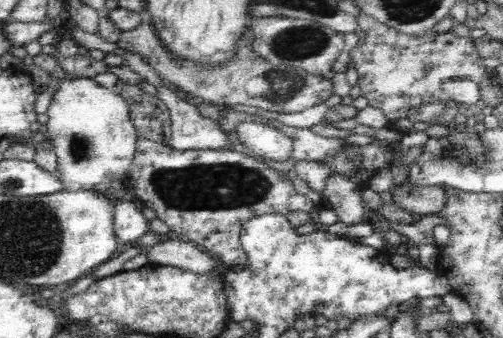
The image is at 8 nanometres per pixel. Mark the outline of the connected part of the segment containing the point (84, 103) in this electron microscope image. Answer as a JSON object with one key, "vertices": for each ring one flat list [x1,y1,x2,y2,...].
{"vertices":[[77,76,77,78,63,78,59,84,53,84,53,90,49,92,47,100,47,114,49,122,45,124,45,132,49,132,51,144,55,146,57,154,57,172,55,176,59,178,63,190,69,192,79,192,79,190,99,190,107,188,107,184,115,180,123,180,127,170,131,168,137,152,137,128,135,122,131,120,131,108,123,96,119,96,111,88,99,86,93,78,89,76]]}

